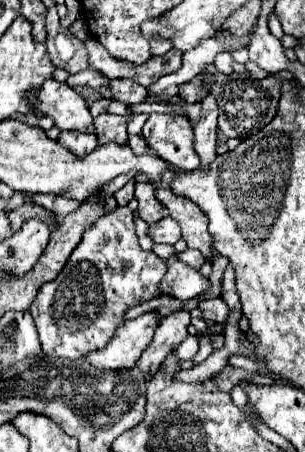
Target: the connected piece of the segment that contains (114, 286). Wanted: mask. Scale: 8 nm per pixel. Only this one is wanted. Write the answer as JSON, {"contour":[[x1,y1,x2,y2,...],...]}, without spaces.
{"contour":[[128,206,116,208,110,214,104,214,98,218,94,228,86,230,80,244,76,250,70,254,64,270,58,274,56,280,44,284,36,296,36,300,30,306,30,314,34,318,42,350,48,356,58,356,58,358,68,358,76,360,80,356,86,356,92,350,104,348,116,328,124,324,124,314,128,308,148,302,152,298,160,296,158,284,166,274,166,260,156,256,154,252,144,252,138,244,138,236,134,232,134,220,132,220,132,210]]}

